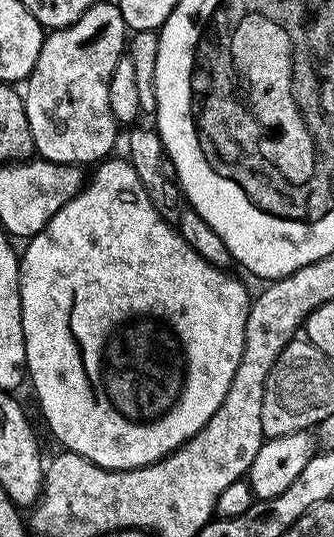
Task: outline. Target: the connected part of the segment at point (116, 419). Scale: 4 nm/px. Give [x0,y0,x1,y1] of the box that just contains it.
[18,160,252,469]

